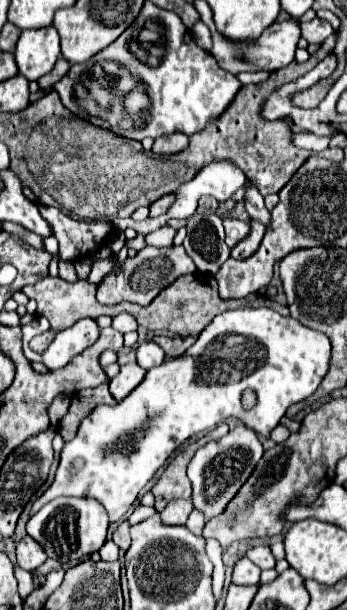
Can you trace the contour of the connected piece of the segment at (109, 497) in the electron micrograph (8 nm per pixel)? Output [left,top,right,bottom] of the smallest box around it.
[33,308,331,522]

